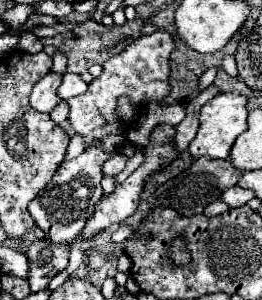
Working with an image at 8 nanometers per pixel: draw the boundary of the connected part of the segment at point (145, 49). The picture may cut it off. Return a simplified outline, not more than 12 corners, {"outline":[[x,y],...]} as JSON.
{"outline":[[168,32],[140,36],[104,64],[68,122],[84,148],[100,142],[104,176],[120,174],[136,110],[170,94]]}

